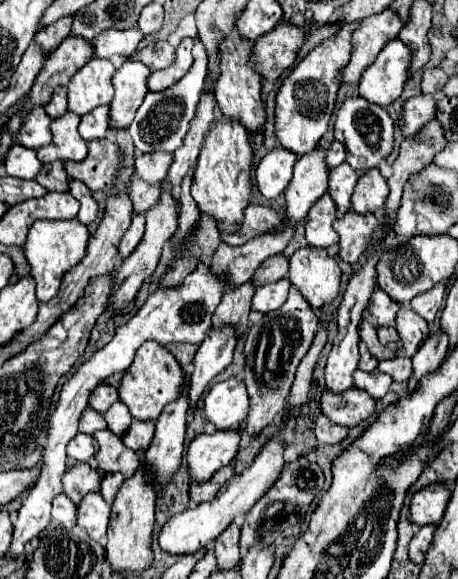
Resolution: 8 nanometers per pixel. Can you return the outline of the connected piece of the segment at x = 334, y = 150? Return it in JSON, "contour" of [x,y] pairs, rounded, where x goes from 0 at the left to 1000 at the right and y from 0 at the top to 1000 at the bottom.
{"contour":[[[731,242],[731,245],[718,252],[718,259],[714,259],[714,287],[718,287],[718,290],[731,290],[731,287],[740,287],[740,283],[749,283],[749,280],[753,280],[753,252]]]}

